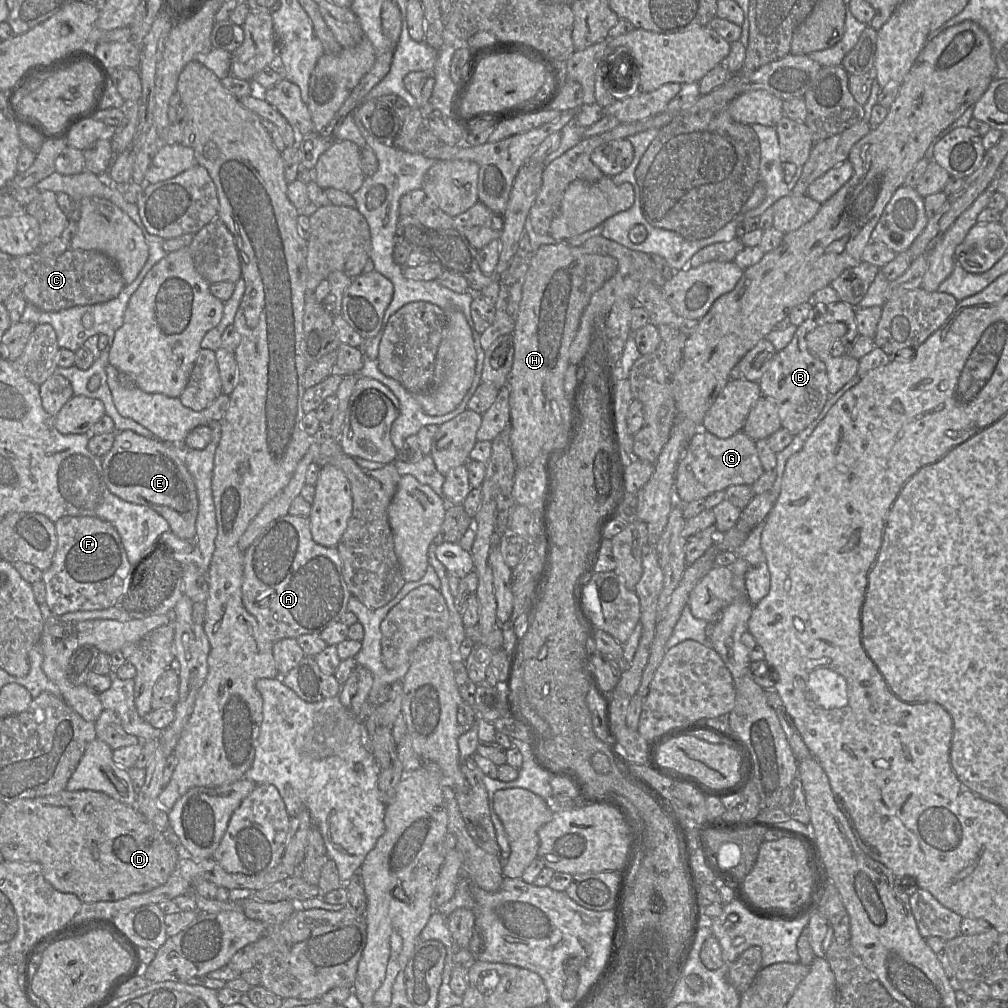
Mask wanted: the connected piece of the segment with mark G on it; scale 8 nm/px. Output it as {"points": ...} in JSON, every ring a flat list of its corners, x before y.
{"points":[[701,429,688,442,675,473,674,496,681,504,705,499,710,494,734,485,752,485,763,475,756,441,743,431,728,438,719,438]]}

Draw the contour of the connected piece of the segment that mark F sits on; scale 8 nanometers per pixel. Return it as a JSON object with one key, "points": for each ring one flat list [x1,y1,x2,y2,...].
{"points":[[63,516,55,522,57,547,51,566,43,571,46,603,53,615,89,610,103,610,116,605,126,591,133,565,130,563,116,528,103,519,92,516]]}

